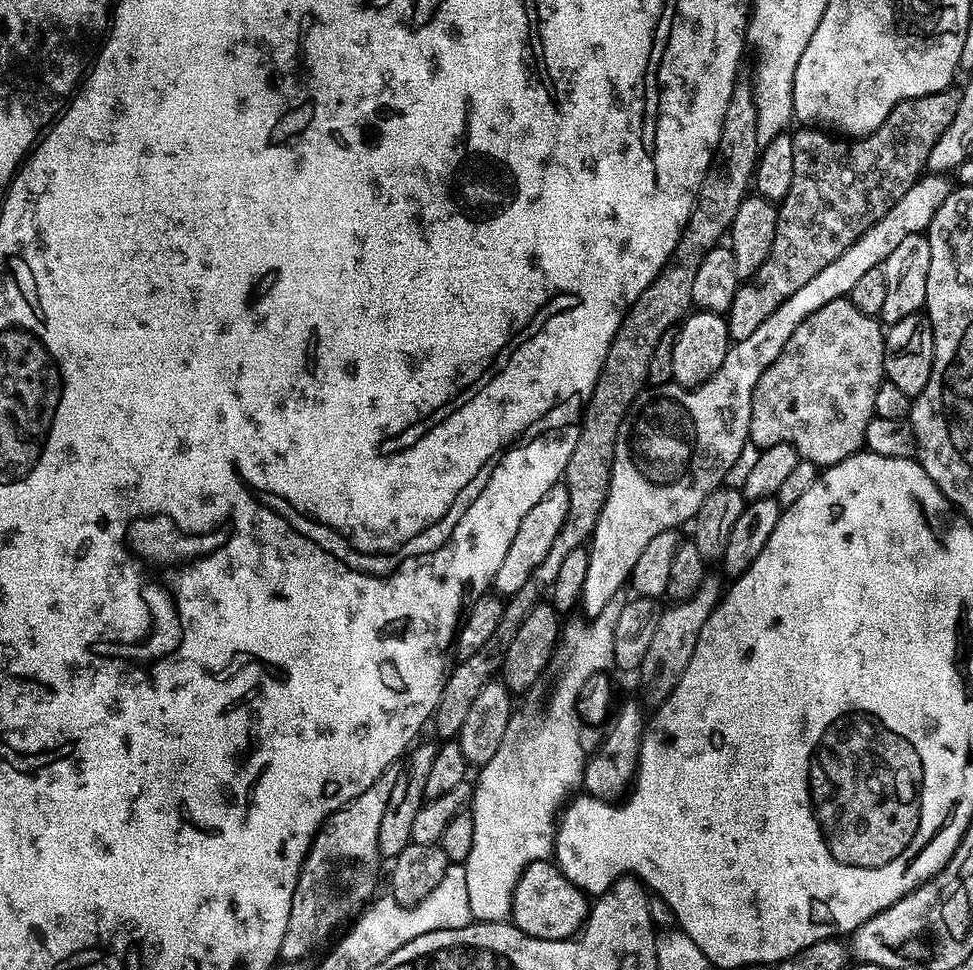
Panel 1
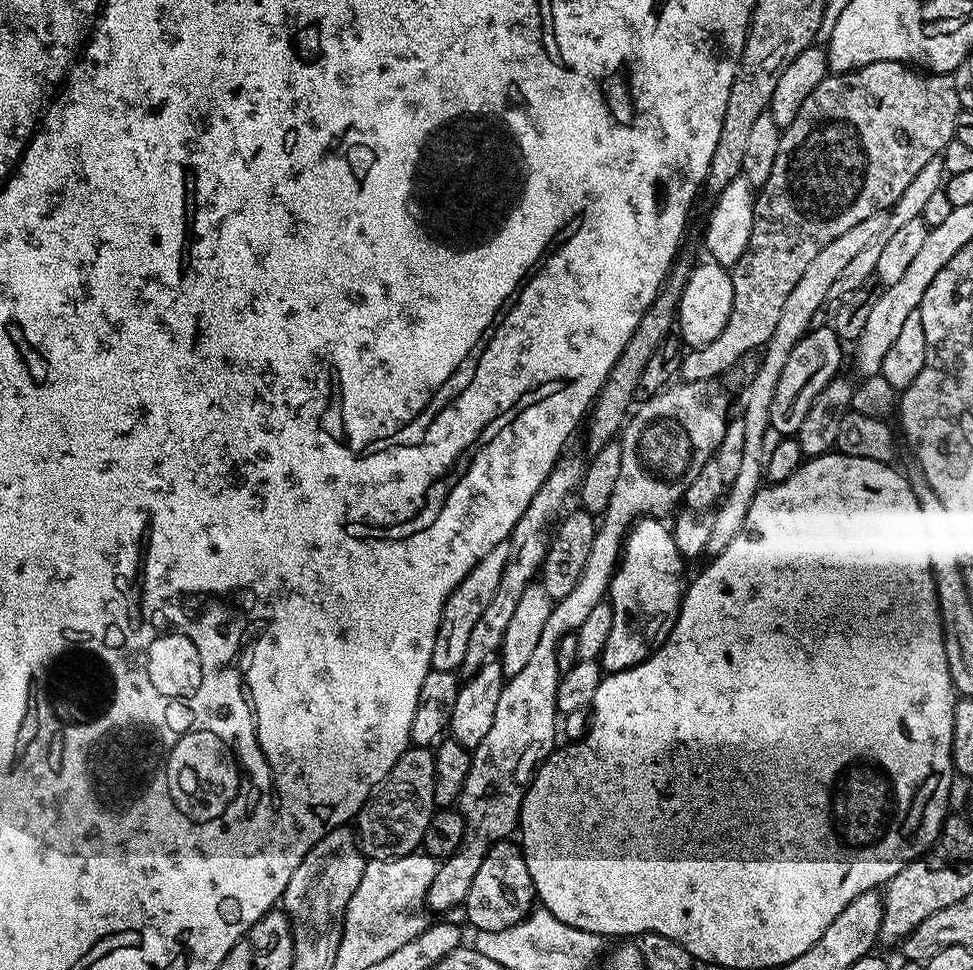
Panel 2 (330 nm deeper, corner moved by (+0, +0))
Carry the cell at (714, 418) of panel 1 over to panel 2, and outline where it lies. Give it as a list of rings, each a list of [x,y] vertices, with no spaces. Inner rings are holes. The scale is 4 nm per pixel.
[[[673,383],[648,401],[641,403],[625,419],[618,436],[622,446],[622,466],[619,467],[618,482],[614,482],[614,494],[610,497],[610,506],[602,513],[602,519],[599,521],[594,546],[590,546],[590,558],[586,558],[586,570],[582,570],[578,586],[574,586],[574,590],[570,590],[566,598],[553,603],[550,619],[546,621],[546,626],[538,638],[538,646],[526,661],[526,666],[522,666],[519,674],[507,677],[502,694],[498,694],[498,706],[494,710],[494,726],[490,726],[490,731],[486,733],[486,738],[482,738],[480,745],[471,749],[470,774],[466,778],[466,786],[458,801],[458,811],[464,815],[464,842],[453,856],[439,865],[437,874],[430,883],[426,904],[434,911],[448,912],[455,904],[456,907],[463,905],[466,894],[470,894],[470,882],[474,882],[474,874],[478,874],[478,866],[482,866],[482,858],[488,853],[488,849],[500,840],[509,839],[517,831],[520,807],[533,778],[536,777],[536,769],[557,747],[556,694],[562,675],[556,661],[558,642],[562,642],[566,634],[580,628],[582,622],[586,622],[587,616],[594,611],[594,606],[598,606],[605,599],[608,586],[612,583],[612,573],[616,571],[616,565],[622,555],[622,545],[628,529],[645,516],[660,518],[665,515],[663,512],[670,511],[675,504],[679,505],[686,494],[686,486],[694,482],[694,474],[702,470],[707,460],[715,457],[728,429],[730,417],[728,417],[727,398],[720,392],[711,396],[708,391],[710,388],[707,384]]]

